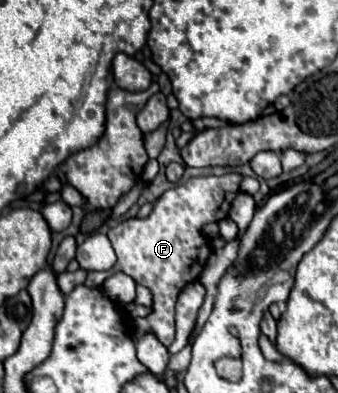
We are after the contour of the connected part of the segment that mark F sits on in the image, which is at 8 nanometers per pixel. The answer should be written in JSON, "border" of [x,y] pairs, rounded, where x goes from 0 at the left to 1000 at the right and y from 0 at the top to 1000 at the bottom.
{"border":[[[678,440],[660,450],[559,455],[553,466],[536,466],[488,486],[429,557],[388,552],[352,567],[346,578],[322,583],[317,598],[346,644],[346,669],[322,690],[263,690],[251,725],[293,730],[322,700],[364,690],[382,705],[393,705],[402,723],[429,725],[453,740],[453,796],[411,817],[388,817],[399,863],[411,863],[435,842],[453,842],[488,883],[512,873],[524,751],[559,715],[577,715],[595,700],[601,674],[624,649],[618,608],[595,593],[595,583],[607,567],[672,552],[689,506],[713,486],[707,471],[713,445],[701,440]]]}

